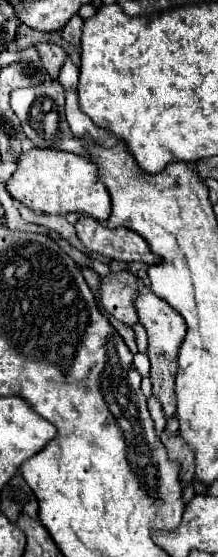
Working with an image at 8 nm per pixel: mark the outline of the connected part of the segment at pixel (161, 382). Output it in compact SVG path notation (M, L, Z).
M143 284L143 290L139 290L139 298L135 300L135 306L139 310L139 322L145 326L149 336L149 350L147 356L151 360L151 384L153 384L153 396L161 402L161 408L165 412L165 418L171 420L175 416L175 374L177 374L177 354L179 346L185 338L185 322L179 314L175 314L167 302L163 302L159 296L151 294L151 290Z

